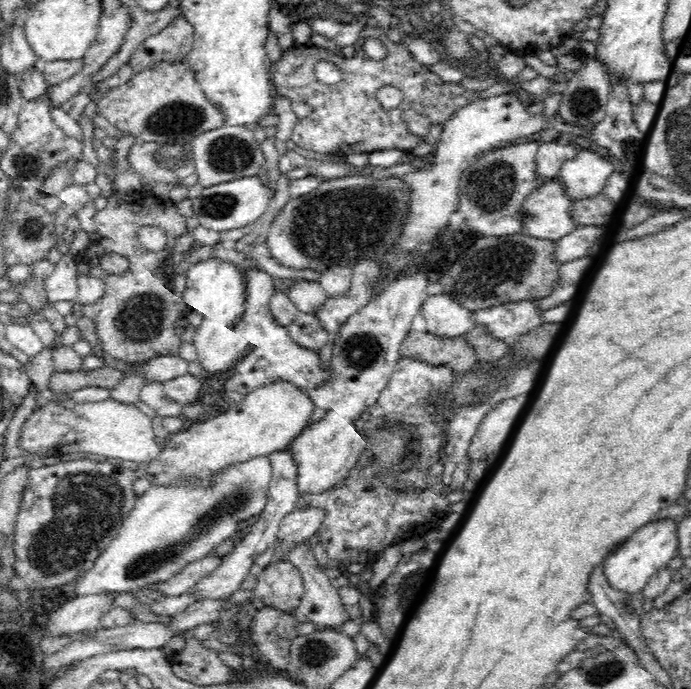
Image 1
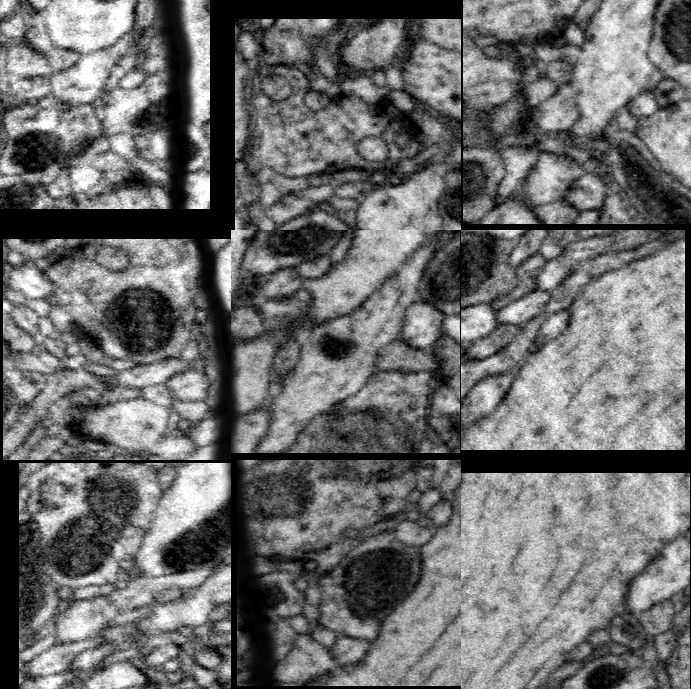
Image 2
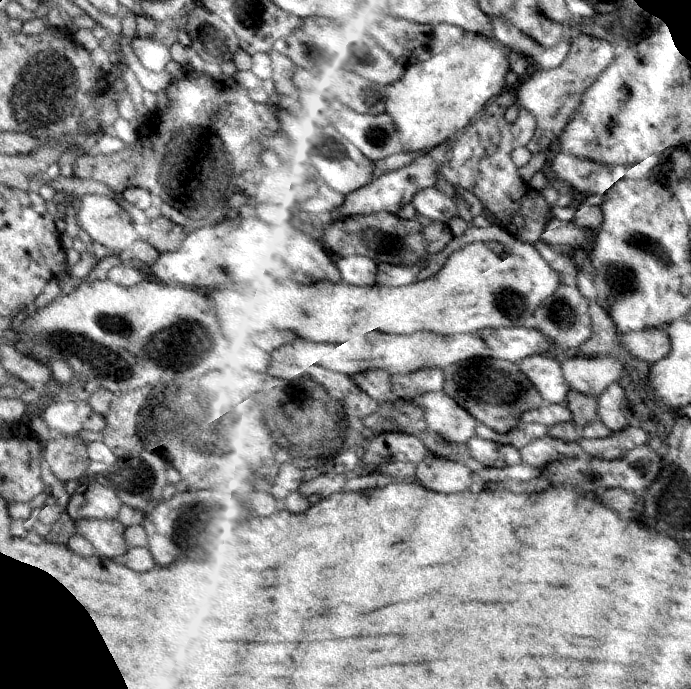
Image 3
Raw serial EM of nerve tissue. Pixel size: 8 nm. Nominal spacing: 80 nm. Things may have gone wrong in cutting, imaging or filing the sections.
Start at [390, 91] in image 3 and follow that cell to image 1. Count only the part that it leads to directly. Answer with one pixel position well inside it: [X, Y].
[230, 10]

